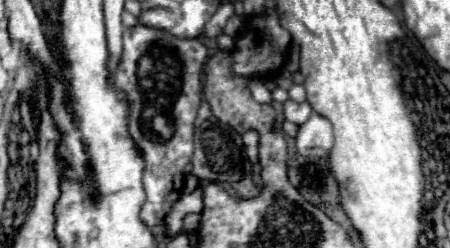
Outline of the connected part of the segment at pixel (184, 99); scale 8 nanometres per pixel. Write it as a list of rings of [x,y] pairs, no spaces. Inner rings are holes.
[[[136,24],[124,30],[122,56],[114,72],[114,84],[132,100],[130,134],[144,150],[146,202],[140,218],[148,226],[162,226],[172,204],[182,194],[184,168],[194,152],[194,120],[202,102],[200,74],[206,62],[206,46],[200,40],[180,40],[164,30]]]

